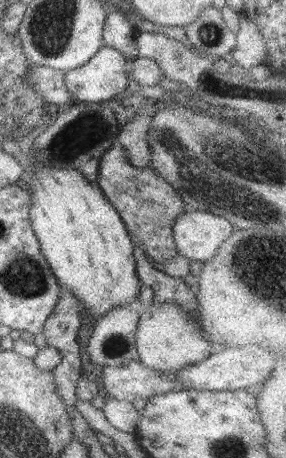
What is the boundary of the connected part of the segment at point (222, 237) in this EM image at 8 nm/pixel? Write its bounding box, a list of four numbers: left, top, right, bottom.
[172,208,235,263]

